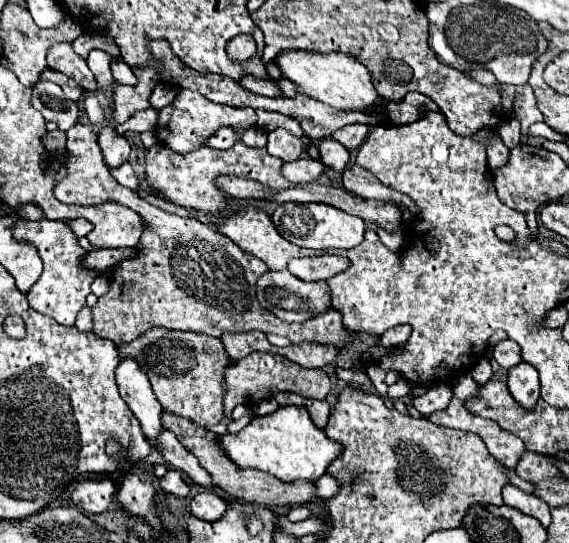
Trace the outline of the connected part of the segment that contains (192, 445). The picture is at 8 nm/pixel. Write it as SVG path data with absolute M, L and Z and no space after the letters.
M164 412L162 424L166 430L174 432L178 436L178 440L182 440L182 444L200 460L200 466L212 474L214 484L218 488L222 488L224 492L228 492L232 498L240 498L240 500L246 500L248 504L262 504L262 506L278 506L278 504L302 506L306 502L316 500L316 484L314 482L280 482L278 478L272 478L270 474L260 472L260 470L236 468L232 462L228 462L228 458L220 450L220 446L216 442L218 436L214 432L208 432L202 426L196 426L194 422L186 420L186 418L172 416L172 414Z

